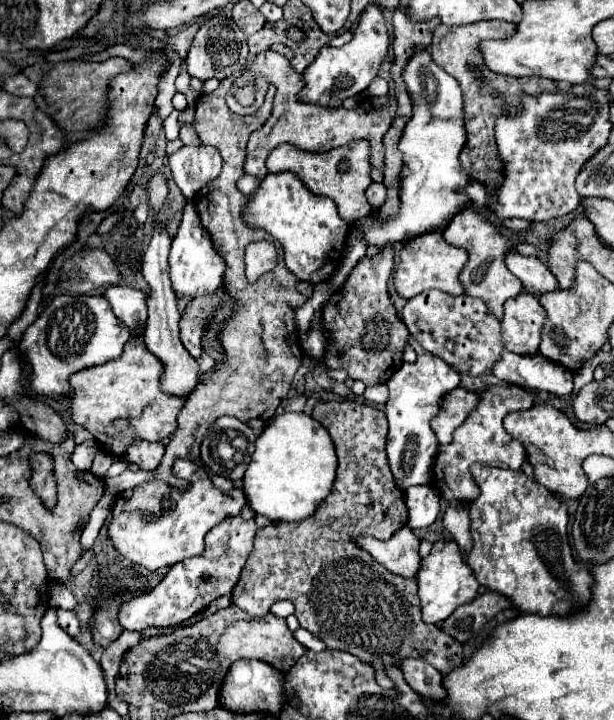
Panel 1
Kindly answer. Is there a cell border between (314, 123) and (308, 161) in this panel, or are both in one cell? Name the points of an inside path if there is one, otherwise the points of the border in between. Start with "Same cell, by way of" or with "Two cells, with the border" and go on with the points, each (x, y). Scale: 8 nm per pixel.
Two cells, with the border (270, 155), (270, 152), (276, 146), (283, 143), (293, 144), (299, 149), (309, 150), (310, 152), (323, 152), (351, 144)

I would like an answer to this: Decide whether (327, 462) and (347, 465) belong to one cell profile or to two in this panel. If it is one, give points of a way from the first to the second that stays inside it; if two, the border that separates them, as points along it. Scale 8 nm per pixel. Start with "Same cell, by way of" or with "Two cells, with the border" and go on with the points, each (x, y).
Two cells, with the border (322, 502), (329, 497), (330, 492), (333, 490), (336, 472), (338, 471), (338, 457), (330, 433), (320, 424)

